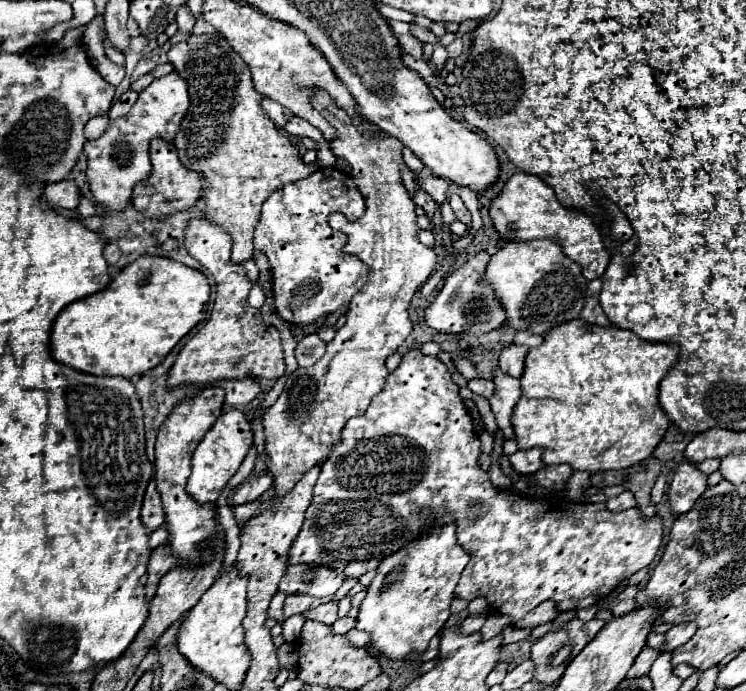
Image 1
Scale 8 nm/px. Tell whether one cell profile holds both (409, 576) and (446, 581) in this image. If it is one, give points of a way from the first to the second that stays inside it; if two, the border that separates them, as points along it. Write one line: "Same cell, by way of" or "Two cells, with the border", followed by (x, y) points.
Same cell, by way of (438, 585)

